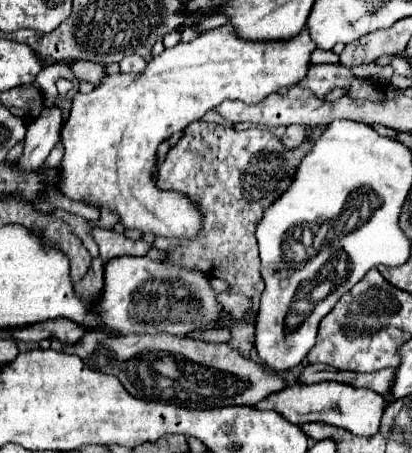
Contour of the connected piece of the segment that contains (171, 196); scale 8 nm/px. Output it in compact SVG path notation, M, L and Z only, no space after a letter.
M227 25L211 29L189 43L179 43L173 49L165 49L147 61L143 73L115 73L107 75L91 93L77 93L69 119L61 131L61 143L65 147L65 157L61 163L61 193L73 201L83 201L95 207L109 207L119 213L121 223L127 229L139 229L141 233L153 231L155 235L191 239L203 227L203 217L199 209L187 201L181 193L159 191L155 185L153 165L157 147L171 137L175 131L185 129L189 123L199 121L207 109L221 105L225 99L241 99L243 103L259 103L267 95L277 93L283 87L299 83L309 65L311 53L315 51L307 27L295 41L239 41Z

